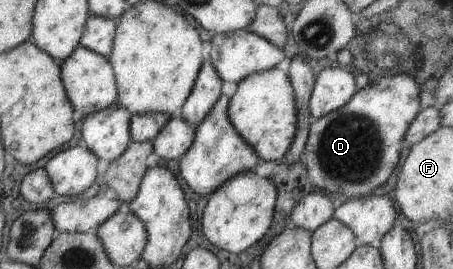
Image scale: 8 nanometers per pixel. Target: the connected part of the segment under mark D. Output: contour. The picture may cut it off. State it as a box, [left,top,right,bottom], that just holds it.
[286,54,421,199]

